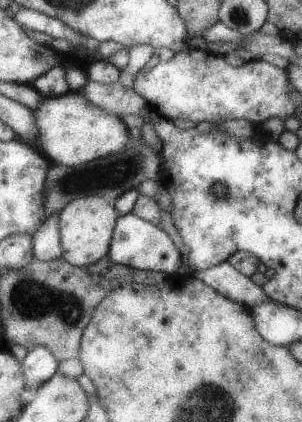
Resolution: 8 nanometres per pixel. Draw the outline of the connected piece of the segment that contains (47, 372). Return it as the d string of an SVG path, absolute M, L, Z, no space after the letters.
M36 346L27 352L21 362L25 388L39 388L58 370L55 357L42 346Z

